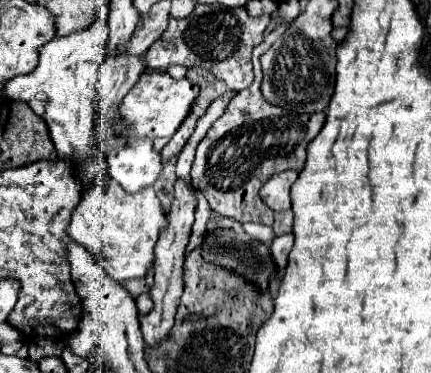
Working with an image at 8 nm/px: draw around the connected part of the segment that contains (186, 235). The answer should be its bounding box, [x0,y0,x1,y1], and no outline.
[140,181,196,347]

